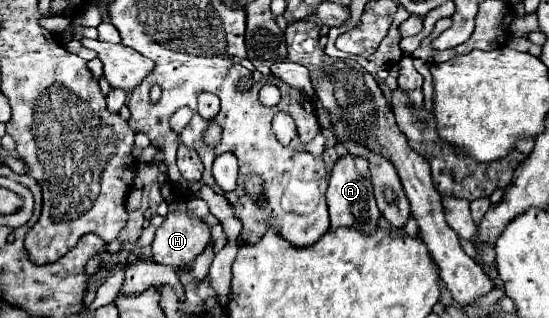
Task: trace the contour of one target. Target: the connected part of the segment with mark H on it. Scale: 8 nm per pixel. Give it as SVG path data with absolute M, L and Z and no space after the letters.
M173 201L169 203L169 213L165 217L165 223L157 229L155 233L155 241L153 241L153 261L161 263L161 265L175 265L177 271L183 271L189 267L189 263L193 263L211 243L211 233L209 233L209 225L203 223L201 219L193 219L187 217L187 207L185 201Z

